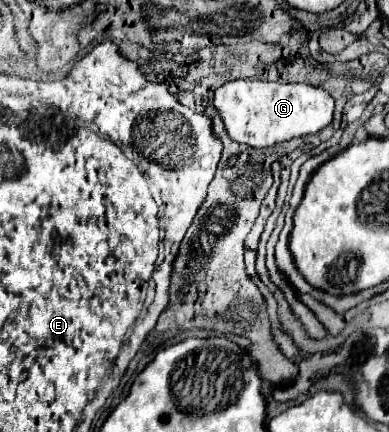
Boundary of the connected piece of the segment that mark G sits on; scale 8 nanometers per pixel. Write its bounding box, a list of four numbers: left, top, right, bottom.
[214,80,334,148]

